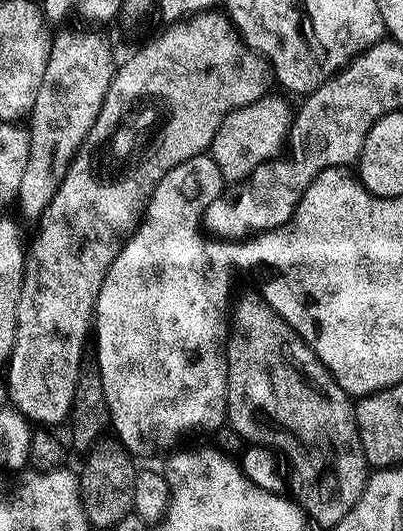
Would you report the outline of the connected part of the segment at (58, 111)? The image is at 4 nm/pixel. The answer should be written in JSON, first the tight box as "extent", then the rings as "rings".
{"extent":[17,33,117,218],"rings":[[[55,33],[45,79],[29,114],[29,163],[17,198],[17,206],[27,217],[42,218],[61,187],[81,143],[89,135],[107,98],[117,72],[111,45],[99,33]]]}

